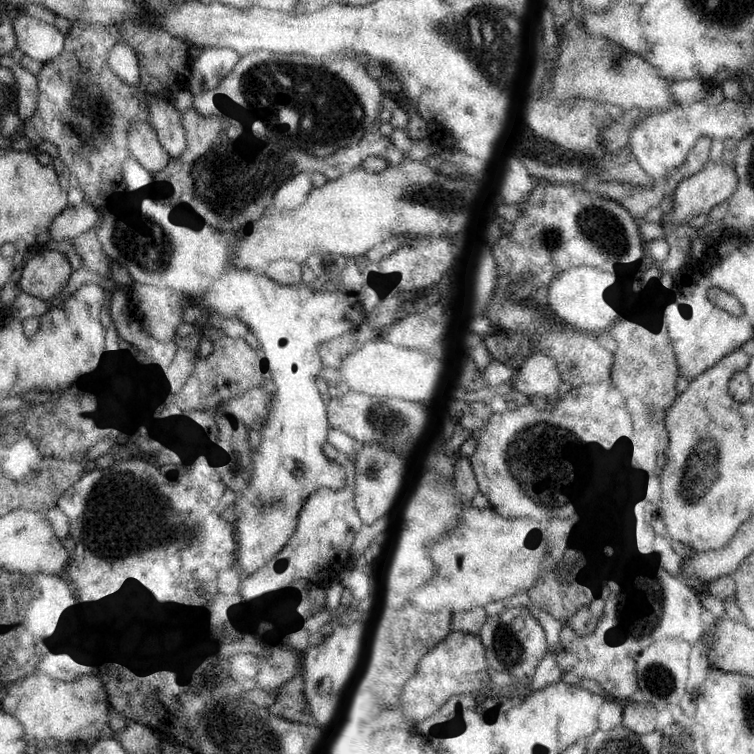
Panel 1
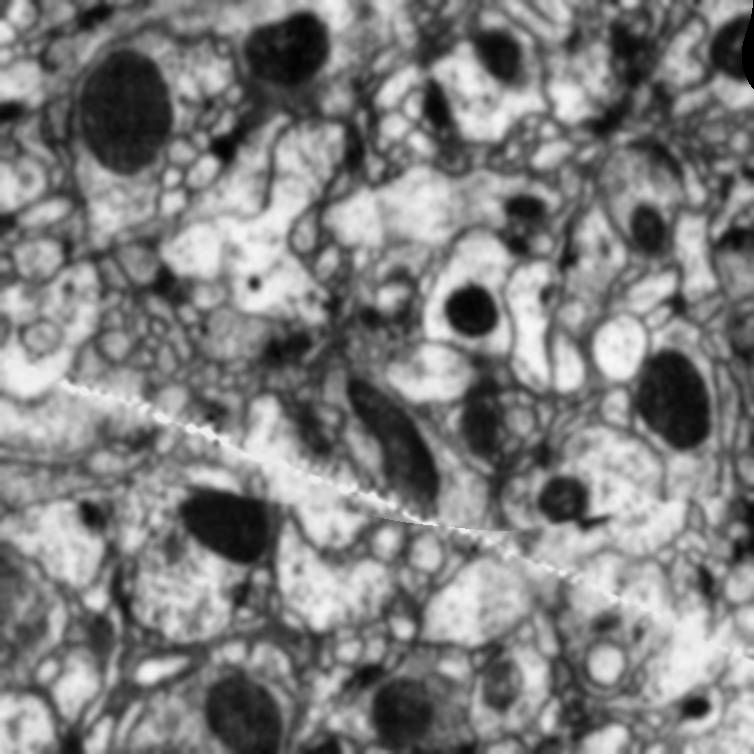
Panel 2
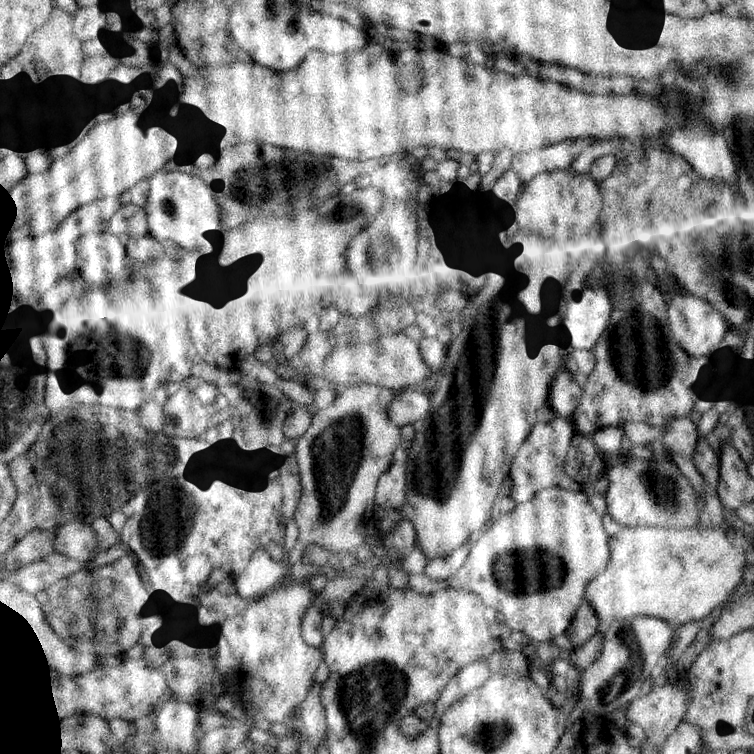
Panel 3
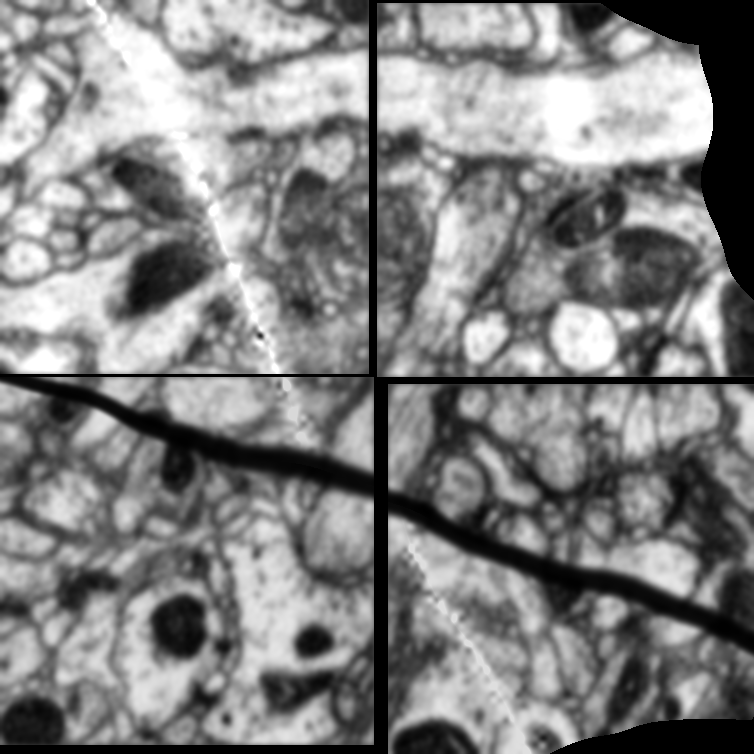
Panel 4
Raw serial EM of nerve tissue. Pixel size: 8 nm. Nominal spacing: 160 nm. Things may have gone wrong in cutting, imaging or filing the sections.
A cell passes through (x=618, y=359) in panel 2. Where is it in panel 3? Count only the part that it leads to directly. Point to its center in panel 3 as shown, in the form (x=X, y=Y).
(x=698, y=328)

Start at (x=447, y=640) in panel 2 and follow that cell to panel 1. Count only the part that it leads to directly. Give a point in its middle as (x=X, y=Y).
(x=488, y=559)

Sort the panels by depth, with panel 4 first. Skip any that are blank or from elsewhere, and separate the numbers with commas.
4, 3, 1, 2

